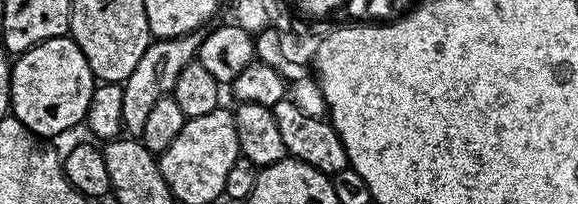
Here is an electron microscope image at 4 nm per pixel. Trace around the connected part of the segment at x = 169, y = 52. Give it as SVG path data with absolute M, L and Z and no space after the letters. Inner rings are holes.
M193 35L157 39L149 44L143 59L139 59L135 71L131 71L131 75L123 83L123 123L121 127L128 136L134 139L140 138L143 127L147 124L147 115L151 112L151 107L155 107L159 99L172 94L183 67L187 67L190 61L194 60L198 44L198 38Z

